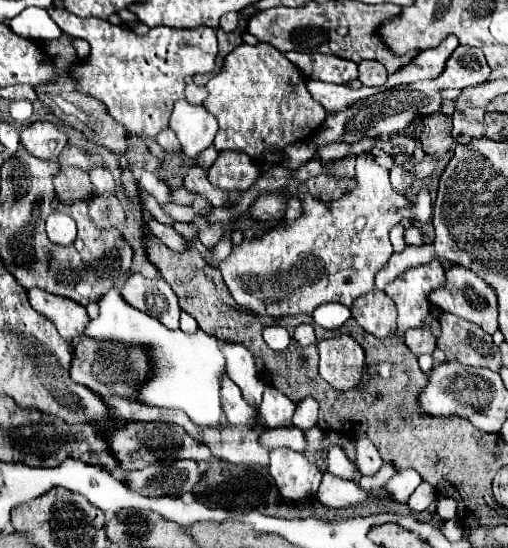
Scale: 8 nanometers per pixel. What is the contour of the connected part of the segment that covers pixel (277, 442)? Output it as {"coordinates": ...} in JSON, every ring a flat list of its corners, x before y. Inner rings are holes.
{"coordinates":[[279,427,279,429,265,429,261,437,261,445,267,449,275,447,287,447,293,451,303,453,307,443,305,443,305,431,297,427]]}

